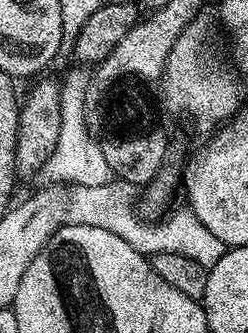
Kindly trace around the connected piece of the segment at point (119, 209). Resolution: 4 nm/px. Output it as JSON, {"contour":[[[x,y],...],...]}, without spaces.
{"contour":[[[115,179],[102,183],[100,187],[75,185],[68,193],[65,220],[71,225],[100,227],[104,231],[112,231],[112,235],[120,235],[120,239],[124,239],[141,253],[184,255],[203,267],[214,265],[226,254],[227,245],[220,239],[216,239],[216,235],[212,235],[212,231],[208,231],[208,227],[204,227],[204,223],[200,223],[200,219],[196,219],[196,215],[188,207],[171,208],[161,219],[147,219],[141,212],[138,214],[134,210],[134,204],[137,201],[139,204],[139,186],[127,181]]]}

